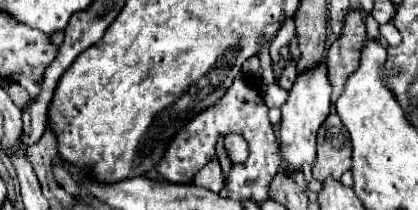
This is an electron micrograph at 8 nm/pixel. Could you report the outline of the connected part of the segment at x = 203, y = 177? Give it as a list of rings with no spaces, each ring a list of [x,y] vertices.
[[[213,159],[207,167],[203,167],[197,175],[195,175],[195,185],[201,185],[213,193],[219,193],[223,187],[223,171],[217,159]]]

